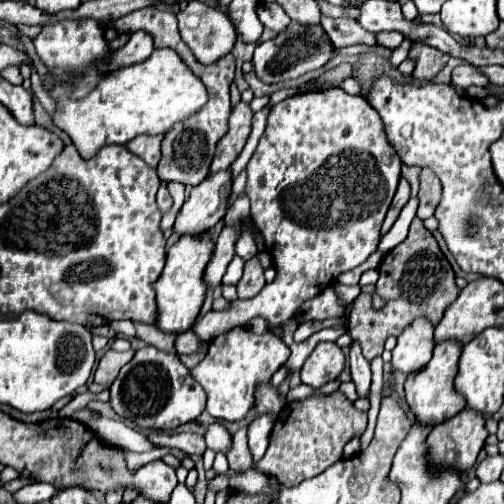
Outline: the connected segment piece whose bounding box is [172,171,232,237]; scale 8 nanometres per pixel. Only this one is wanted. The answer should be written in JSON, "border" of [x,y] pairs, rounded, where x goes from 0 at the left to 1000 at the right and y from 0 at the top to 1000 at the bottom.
{"border":[[[437,339],[413,347],[397,367],[381,371],[377,391],[365,399],[349,427],[345,462],[361,466],[397,466],[421,454],[440,431],[448,415],[448,395],[456,387],[460,359],[456,339]]]}

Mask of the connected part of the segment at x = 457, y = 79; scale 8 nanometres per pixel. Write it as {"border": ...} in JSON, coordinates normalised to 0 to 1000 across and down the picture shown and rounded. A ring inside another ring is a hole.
{"border":[[[913,129],[897,141],[897,169],[913,173],[913,177],[929,177],[937,169],[968,169],[964,153],[956,145],[948,145],[948,137],[940,129]]]}

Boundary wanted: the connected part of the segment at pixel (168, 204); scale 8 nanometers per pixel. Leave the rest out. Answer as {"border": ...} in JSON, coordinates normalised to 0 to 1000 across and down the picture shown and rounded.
{"border":[[[321,363],[321,367],[317,367],[317,375],[313,375],[310,399],[313,399],[313,415],[317,415],[321,423],[333,423],[333,419],[341,415],[341,387],[337,387],[337,379],[329,375],[329,367],[325,367],[325,363]]]}

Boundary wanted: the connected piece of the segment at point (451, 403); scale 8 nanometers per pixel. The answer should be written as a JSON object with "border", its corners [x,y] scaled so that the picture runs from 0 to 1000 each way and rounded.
{"border":[[[881,677],[869,681],[861,688],[861,704],[849,716],[849,724],[841,732],[833,732],[829,740],[810,744],[806,760],[802,760],[802,776],[806,776],[806,796],[813,804],[813,815],[821,819],[825,835],[833,843],[849,843],[861,847],[869,839],[889,835],[893,827],[901,827],[905,819],[913,819],[921,812],[917,792],[909,788],[909,780],[901,780],[901,748],[909,740],[909,712],[913,712],[913,696],[917,685],[909,677]]]}

